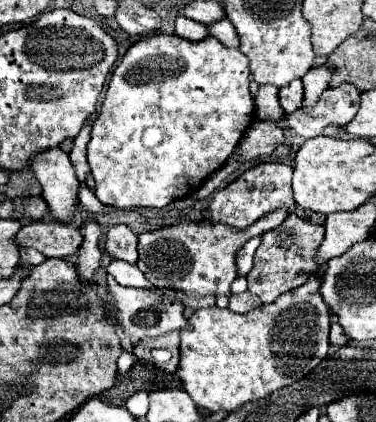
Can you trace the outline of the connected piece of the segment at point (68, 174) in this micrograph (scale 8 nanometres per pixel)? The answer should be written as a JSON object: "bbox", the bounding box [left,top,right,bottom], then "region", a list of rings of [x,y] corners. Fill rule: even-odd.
{"bbox":[30,147,78,221],"region":[[[60,147],[40,151],[32,157],[30,169],[42,185],[42,197],[52,209],[54,219],[70,221],[72,209],[76,209],[78,197],[78,179],[74,167]]]}

